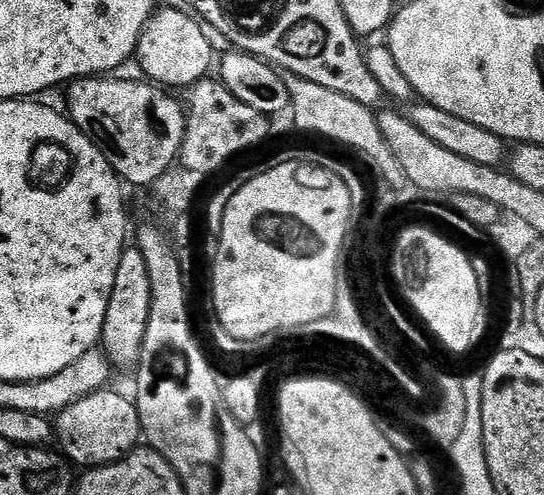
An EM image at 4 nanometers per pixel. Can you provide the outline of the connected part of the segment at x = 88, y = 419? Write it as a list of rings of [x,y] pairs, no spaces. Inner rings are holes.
[[[107,387],[72,403],[72,407],[64,407],[64,411],[56,417],[56,437],[62,440],[61,452],[67,462],[81,467],[97,467],[110,465],[139,448],[142,437],[142,424],[137,404],[130,401],[122,393],[113,393]]]

